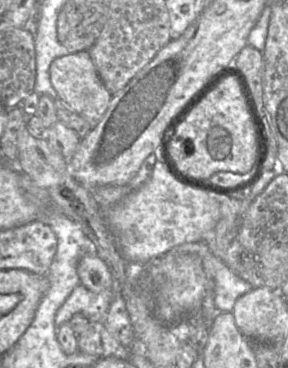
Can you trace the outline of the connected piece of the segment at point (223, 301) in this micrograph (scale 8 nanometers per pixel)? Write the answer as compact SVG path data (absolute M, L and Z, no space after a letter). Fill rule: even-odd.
M205 241L184 243L167 253L188 253L201 259L207 279L214 283L214 304L217 311L232 312L236 300L253 288L216 257Z

